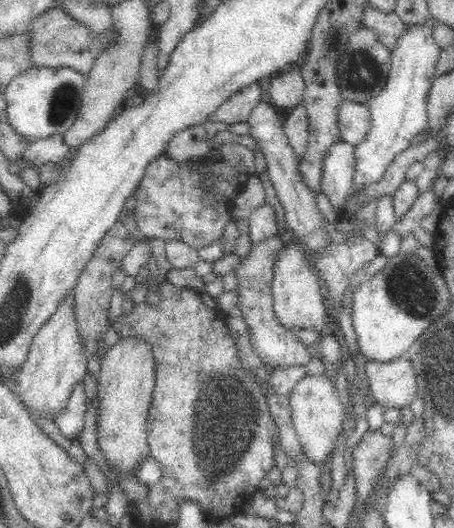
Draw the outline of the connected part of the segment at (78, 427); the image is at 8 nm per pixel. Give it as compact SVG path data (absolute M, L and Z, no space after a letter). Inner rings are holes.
M77 383L73 387L71 399L61 415L55 417L54 425L59 430L59 434L68 440L79 440L83 424L85 423L85 411L87 411L87 396L83 389L84 384Z

